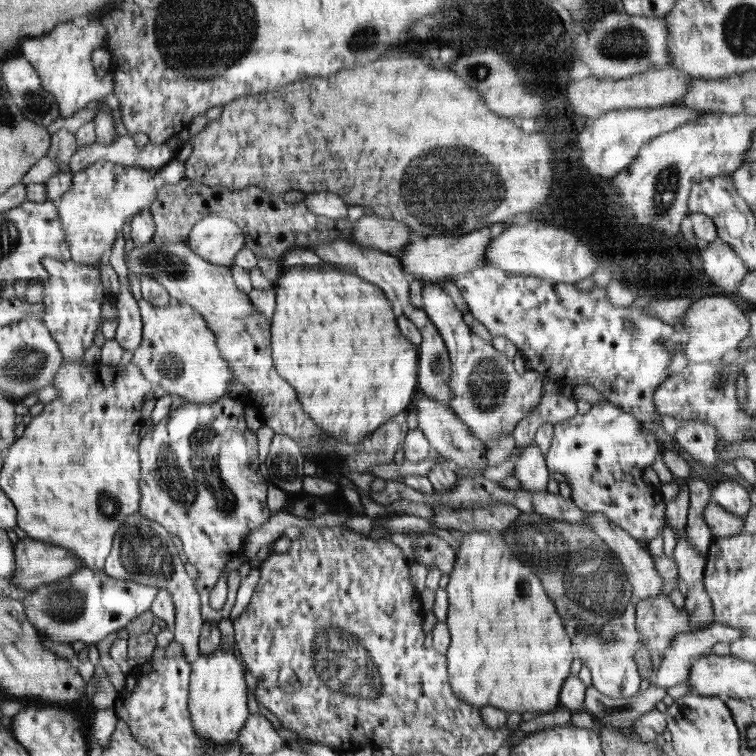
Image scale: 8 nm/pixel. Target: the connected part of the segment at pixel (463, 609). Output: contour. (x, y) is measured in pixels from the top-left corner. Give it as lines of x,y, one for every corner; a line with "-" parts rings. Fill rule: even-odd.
474,530
474,532
466,532
461,535
460,542
461,548
456,553
456,564
450,574
450,583
447,588
449,610
445,621
451,634
451,642
445,654
448,658
448,678
451,692
456,698
460,698
460,701
472,704
472,706
478,706
480,709
484,706
494,706
494,708
500,708
500,710
504,710
509,714
513,712
534,712
536,714
551,712
561,704
561,692
570,676
570,664
574,662
574,654
570,652
570,648
573,648
573,646
570,646
570,636
562,626
560,614
556,612
554,604
546,596
540,580
536,578
536,573
528,565
522,564
520,560
512,555
512,550
505,544
505,540
500,533

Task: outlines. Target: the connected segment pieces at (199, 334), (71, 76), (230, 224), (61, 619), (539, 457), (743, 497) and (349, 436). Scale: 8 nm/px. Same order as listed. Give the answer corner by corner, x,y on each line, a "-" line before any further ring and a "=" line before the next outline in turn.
144,298
137,303
143,322
143,338
131,362
141,369
146,380
168,395
178,394
188,403
214,404
228,395
234,375
228,361
222,359
214,329
210,329
201,312
175,301
166,308
156,308
=
90,21
79,28
73,22
61,23
44,36
32,36
22,42
20,55
24,56
41,78
41,88
55,99
62,118
68,118
84,109
88,102
100,102
114,92
114,75
108,70
104,78
96,78
90,54
104,48
106,28
98,21
=
208,214
192,227
186,243
198,256
204,257
210,264
232,267
234,256
245,246
245,235
234,220
=
82,566
65,580
42,584
34,589
24,599
24,614
28,618
29,624
39,632
42,632
42,634
46,634
48,640
58,642
58,644
70,645
73,642
84,642
88,647
90,644
98,644
108,634
126,628
128,622
134,621
134,616
142,615
144,612
149,611
157,592
159,590
156,587
142,585
130,580
120,581
116,578
111,578
105,574
104,568
102,570
91,570
91,568
=
534,437
532,444
521,452
513,475
520,480
520,489
528,492
544,492
552,474
=
731,478
715,483
714,491
709,494
710,498
730,514
745,518
752,508
747,489
=
331,263
289,267
274,288
273,364
296,389
306,414
328,436
358,444
410,408
419,353
398,330
382,288

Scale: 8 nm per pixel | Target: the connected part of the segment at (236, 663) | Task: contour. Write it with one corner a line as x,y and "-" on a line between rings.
218,646
212,654
201,654
192,664
192,682
189,684
189,708
190,720
194,722
194,732
198,732
200,738
210,738
218,744
218,750
228,748
245,726
246,720
252,714
249,711
248,688
245,680
246,666
243,666
237,656
232,652
224,652
222,646

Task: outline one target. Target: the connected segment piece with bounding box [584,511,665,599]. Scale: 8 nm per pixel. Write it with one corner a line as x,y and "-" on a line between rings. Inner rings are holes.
585,512
584,522
592,528
592,531
598,532
600,538
605,542
608,548
614,549
618,557
622,560
622,565
625,566
626,575
629,577
630,584
633,585
633,594
637,599
647,597
660,597
663,595
665,581
657,574
653,558
649,554
647,548
638,543
638,540
632,538
626,531
616,526
614,522
608,520
604,514
600,512

